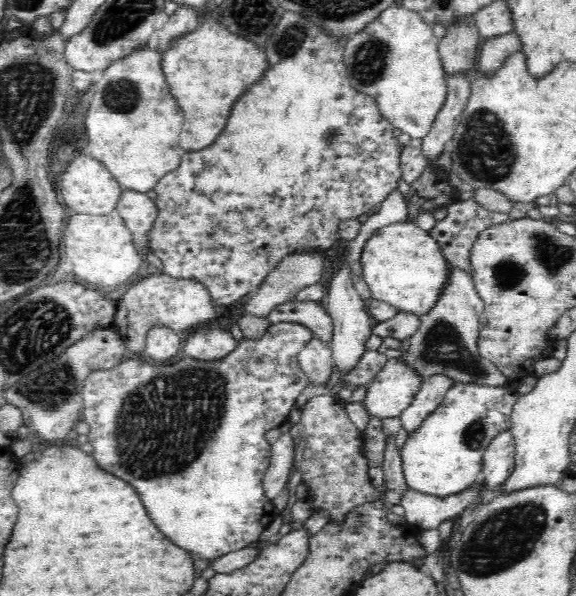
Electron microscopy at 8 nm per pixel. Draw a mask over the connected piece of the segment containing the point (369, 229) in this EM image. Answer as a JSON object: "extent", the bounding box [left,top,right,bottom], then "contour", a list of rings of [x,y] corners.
{"extent":[357,188,406,244],"contour":[[[398,188],[391,189],[380,204],[379,210],[375,211],[374,214],[360,219],[357,236],[363,240],[363,244],[378,228],[406,220],[406,206]]]}

